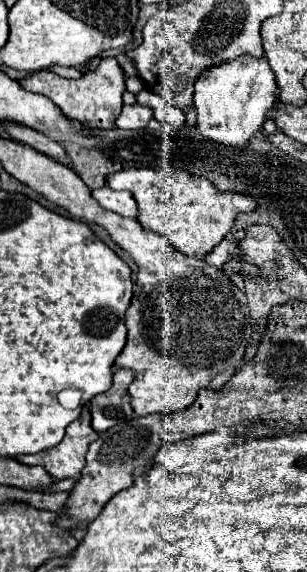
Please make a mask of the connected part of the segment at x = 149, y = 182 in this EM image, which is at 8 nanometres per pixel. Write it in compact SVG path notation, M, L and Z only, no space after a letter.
M139 168L139 170L121 170L121 172L113 172L107 176L107 186L113 190L129 190L133 194L133 198L139 204L139 222L143 228L147 230L155 230L159 234L163 234L169 244L179 250L185 256L195 256L195 258L203 258L205 254L209 254L223 238L225 234L233 228L235 218L239 214L249 214L257 210L257 202L241 192L219 192L207 178L203 176L195 176L183 170L163 170L163 168Z

